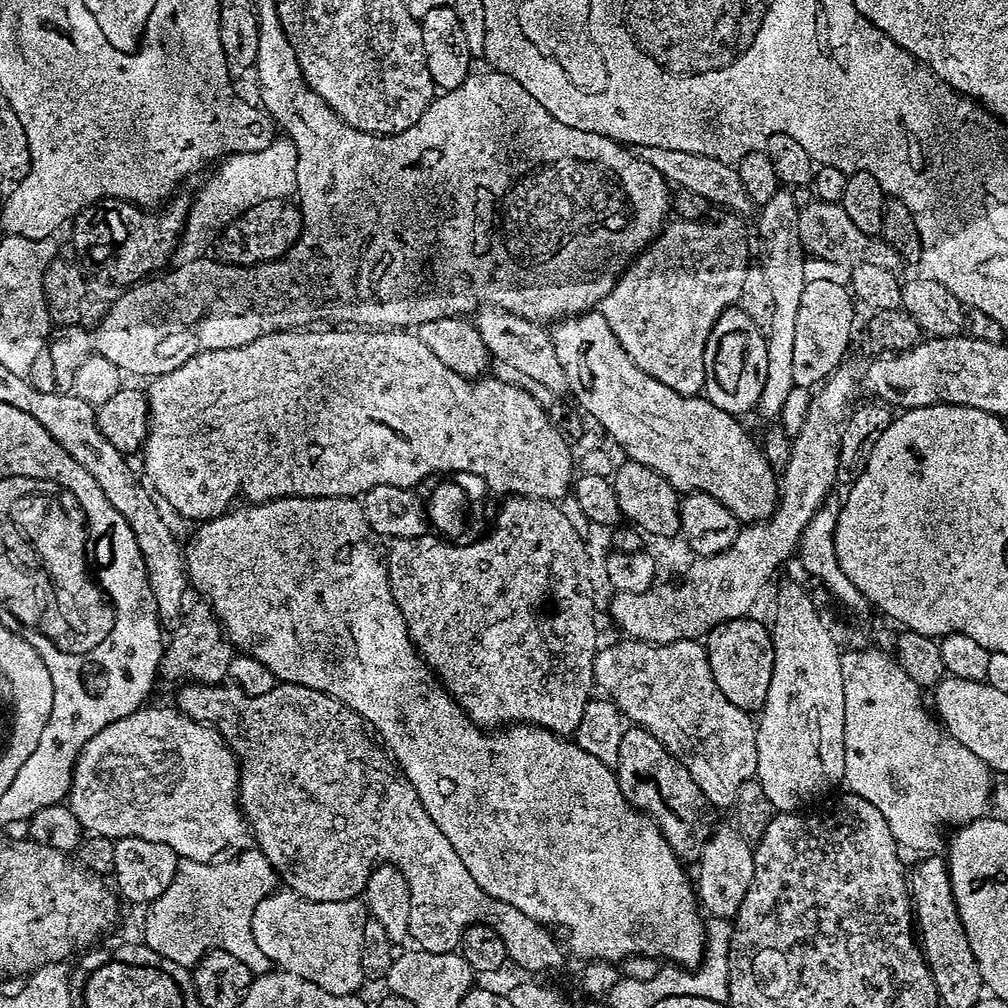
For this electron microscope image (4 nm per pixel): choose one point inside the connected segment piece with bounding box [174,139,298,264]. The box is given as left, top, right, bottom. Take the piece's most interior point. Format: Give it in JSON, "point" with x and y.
{"point":[226,195]}

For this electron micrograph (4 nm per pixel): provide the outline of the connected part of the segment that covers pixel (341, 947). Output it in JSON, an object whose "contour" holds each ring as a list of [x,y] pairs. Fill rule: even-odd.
{"contour":[[[277,890],[262,902],[258,902],[252,914],[252,937],[269,965],[275,966],[281,972],[289,972],[298,978],[314,982],[314,986],[326,990],[326,994],[350,996],[359,993],[360,983],[365,983],[366,980],[364,972],[360,969],[360,943],[365,917],[360,916],[358,905],[356,900],[342,902],[303,900],[291,890]]]}

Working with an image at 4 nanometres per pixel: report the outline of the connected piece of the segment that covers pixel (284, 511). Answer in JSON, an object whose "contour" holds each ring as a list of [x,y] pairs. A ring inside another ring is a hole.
{"contour":[[[280,496],[276,500],[248,502],[243,506],[245,508],[233,507],[223,516],[201,523],[197,527],[200,529],[197,530],[196,537],[187,541],[186,576],[191,587],[193,584],[198,591],[210,596],[208,598],[212,611],[224,621],[230,632],[236,632],[238,639],[261,640],[268,647],[268,669],[277,678],[284,682],[310,685],[337,696],[359,713],[373,729],[376,727],[380,731],[379,739],[386,745],[403,776],[414,786],[426,814],[434,818],[434,826],[438,826],[438,830],[446,834],[450,846],[454,846],[454,850],[458,852],[458,858],[466,862],[466,870],[470,870],[474,882],[478,882],[478,886],[482,886],[486,894],[502,902],[510,902],[510,906],[518,906],[522,914],[530,914],[530,918],[549,929],[561,928],[568,935],[567,951],[581,956],[581,961],[619,962],[618,960],[624,960],[627,956],[661,956],[664,959],[661,961],[689,970],[697,968],[706,947],[706,924],[703,919],[700,921],[702,912],[698,907],[698,897],[690,872],[688,876],[681,857],[668,837],[660,831],[647,811],[632,807],[632,803],[620,789],[620,781],[616,778],[613,765],[604,764],[594,754],[587,753],[575,739],[557,736],[549,728],[527,722],[513,723],[503,730],[496,730],[491,736],[490,733],[483,732],[485,729],[461,708],[455,696],[426,663],[425,657],[421,653],[420,657],[412,645],[412,636],[408,633],[409,617],[395,598],[385,553],[382,548],[380,552],[376,545],[378,540],[368,524],[363,503],[351,496]]]}

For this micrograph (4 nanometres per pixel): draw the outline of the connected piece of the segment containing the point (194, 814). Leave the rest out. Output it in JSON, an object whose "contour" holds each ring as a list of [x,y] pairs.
{"contour":[[[141,706],[137,712],[132,712],[128,716],[118,718],[114,722],[110,722],[102,730],[98,730],[90,742],[86,742],[86,746],[80,752],[80,756],[76,760],[79,768],[144,768],[148,770],[148,774],[140,776],[146,778],[142,782],[136,782],[136,786],[124,786],[122,794],[118,796],[102,796],[96,806],[92,804],[92,808],[96,812],[92,812],[94,816],[82,816],[88,818],[88,825],[83,829],[85,833],[96,836],[106,836],[113,842],[126,838],[127,836],[137,836],[138,838],[146,838],[148,842],[162,842],[166,846],[170,846],[175,850],[180,860],[193,860],[194,862],[202,862],[203,864],[213,863],[227,848],[236,848],[232,850],[240,850],[245,847],[244,843],[249,843],[250,836],[246,831],[246,821],[240,811],[238,805],[238,789],[240,786],[240,765],[236,759],[235,752],[231,751],[221,733],[217,732],[213,725],[207,722],[201,722],[192,719],[191,716],[172,708],[148,708],[149,706]]]}

